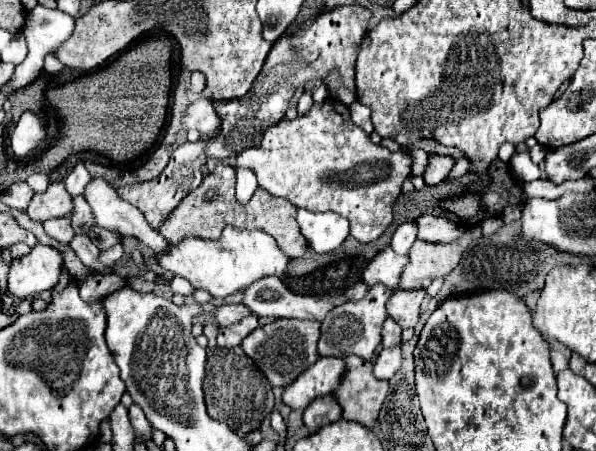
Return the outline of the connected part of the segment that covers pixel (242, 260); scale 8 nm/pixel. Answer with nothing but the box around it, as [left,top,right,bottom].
[155,226,289,298]

